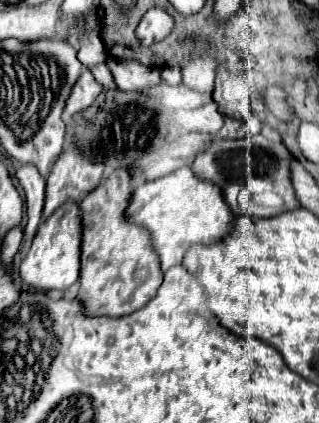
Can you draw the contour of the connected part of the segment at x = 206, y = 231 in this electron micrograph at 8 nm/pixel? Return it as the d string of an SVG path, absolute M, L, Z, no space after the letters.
M185 166L163 178L133 188L125 218L127 222L137 224L149 232L151 246L161 262L161 270L167 272L171 266L181 264L183 254L191 244L211 244L227 236L235 216L225 204L221 190L209 182L199 180L193 176L191 168Z

